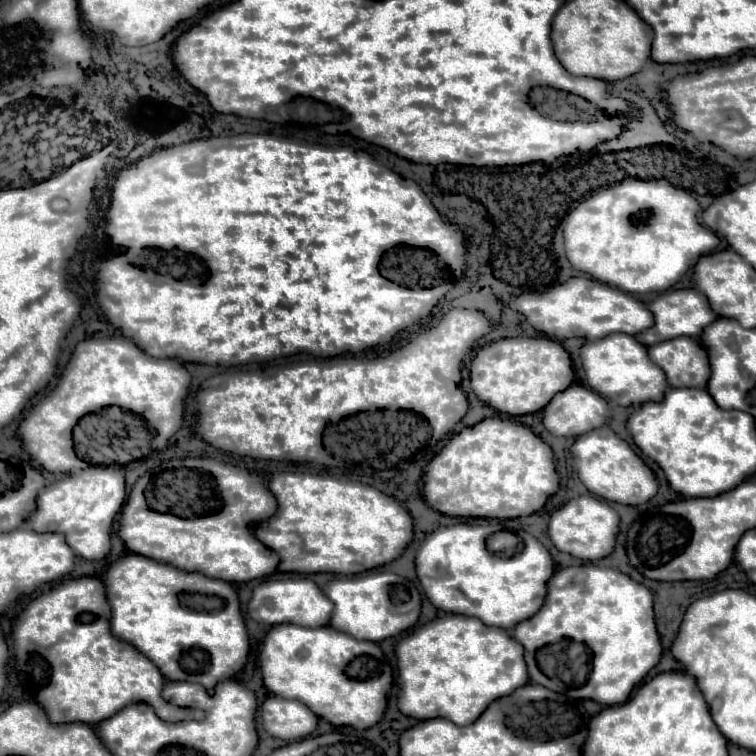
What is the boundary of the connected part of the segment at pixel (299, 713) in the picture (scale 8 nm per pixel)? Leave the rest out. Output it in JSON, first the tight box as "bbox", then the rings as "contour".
{"bbox":[261,696,319,742],"contour":[[[273,696],[263,702],[261,718],[265,730],[271,736],[287,742],[309,736],[319,722],[319,718],[303,702],[279,696]]]}

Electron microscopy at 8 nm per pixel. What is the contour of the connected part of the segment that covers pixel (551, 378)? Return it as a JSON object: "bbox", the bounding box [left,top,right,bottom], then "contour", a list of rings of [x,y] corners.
{"bbox":[471,336,575,416],"contour":[[[533,336],[533,338],[505,338],[499,342],[493,342],[481,350],[477,350],[473,364],[471,364],[471,388],[477,394],[479,400],[487,402],[491,408],[499,412],[507,412],[511,416],[521,414],[533,414],[543,410],[547,402],[557,394],[567,390],[575,382],[575,370],[569,352],[557,342],[547,336]]]}

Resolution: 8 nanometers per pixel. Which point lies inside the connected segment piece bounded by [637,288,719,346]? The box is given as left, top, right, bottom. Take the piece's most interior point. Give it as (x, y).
(686, 312)

